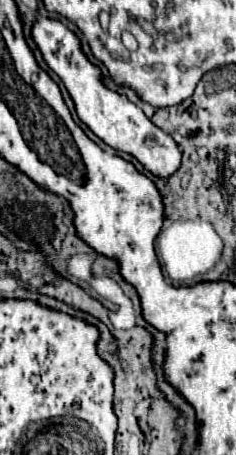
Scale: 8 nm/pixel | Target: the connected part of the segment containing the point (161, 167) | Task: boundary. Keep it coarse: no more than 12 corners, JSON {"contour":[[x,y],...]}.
{"contour":[[39,18],[33,38],[77,116],[149,172],[181,166],[175,140],[103,84],[79,38]]}

